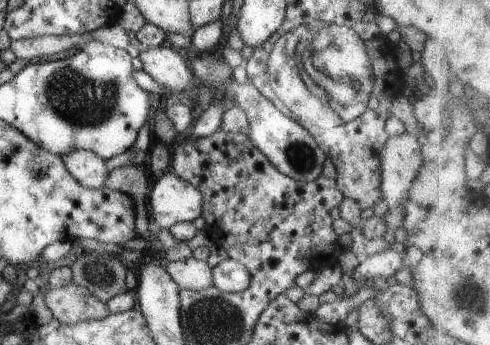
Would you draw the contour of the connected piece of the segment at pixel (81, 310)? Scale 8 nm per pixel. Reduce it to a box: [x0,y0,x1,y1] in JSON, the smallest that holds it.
[45,283,110,324]

